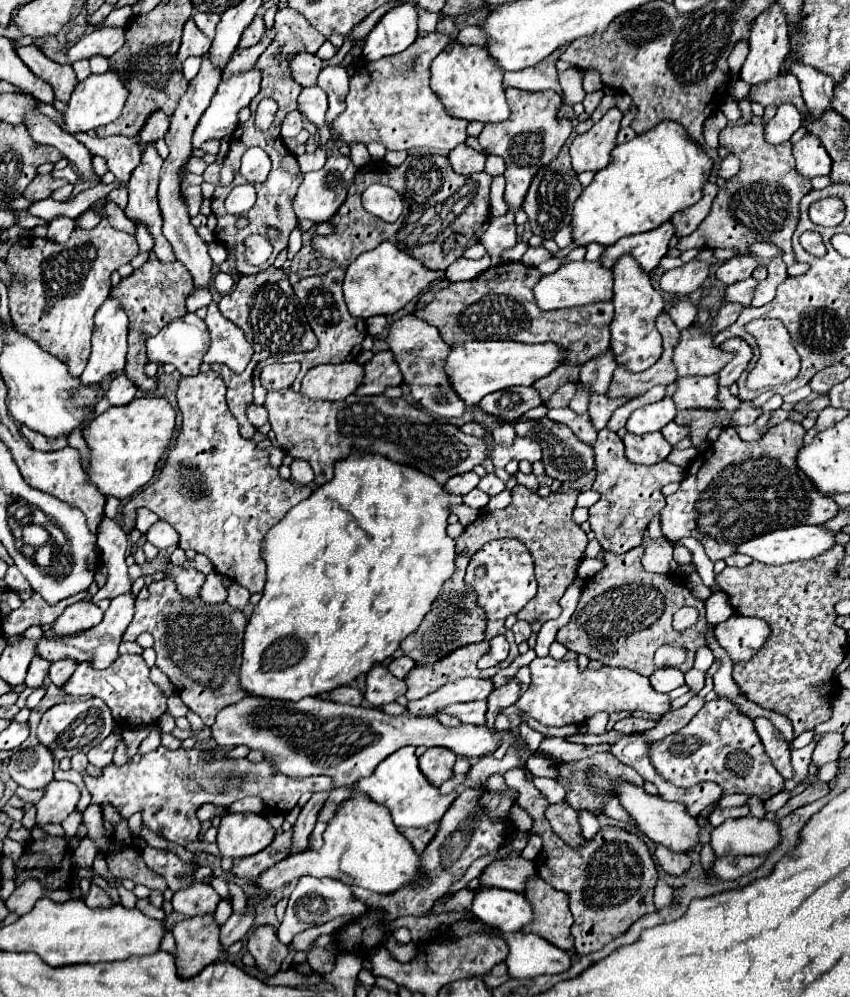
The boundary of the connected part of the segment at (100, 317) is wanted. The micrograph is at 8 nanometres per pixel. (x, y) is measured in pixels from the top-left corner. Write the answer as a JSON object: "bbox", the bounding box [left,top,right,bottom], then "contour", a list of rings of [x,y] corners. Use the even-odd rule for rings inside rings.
{"bbox":[80,294,128,384],"contour":[[[112,294],[102,302],[96,312],[92,334],[92,354],[80,378],[86,384],[98,384],[110,372],[122,372],[126,364],[126,332],[128,316],[120,300]]]}

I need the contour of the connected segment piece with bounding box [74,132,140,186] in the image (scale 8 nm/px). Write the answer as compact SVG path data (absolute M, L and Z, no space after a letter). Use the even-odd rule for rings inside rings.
M86 132L74 134L78 142L82 142L92 154L102 156L108 162L108 170L114 172L116 180L126 186L132 170L140 162L140 144L136 138L128 136L108 136L108 138L92 138Z

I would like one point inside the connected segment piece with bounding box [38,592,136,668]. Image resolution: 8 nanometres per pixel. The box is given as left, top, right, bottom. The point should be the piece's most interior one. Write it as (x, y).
(99, 645)

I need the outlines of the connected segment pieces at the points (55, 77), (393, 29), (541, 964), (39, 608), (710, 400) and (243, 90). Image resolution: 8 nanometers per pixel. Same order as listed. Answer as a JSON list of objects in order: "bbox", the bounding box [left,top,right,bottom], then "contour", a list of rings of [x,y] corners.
[{"bbox":[16,46,79,103],"contour":[[[18,46],[16,54],[32,70],[32,74],[36,74],[52,86],[56,100],[68,103],[79,82],[70,64],[56,64],[36,46]]]},{"bbox":[362,2,418,60],"contour":[[[400,2],[388,10],[376,28],[366,36],[362,54],[368,60],[378,60],[406,50],[418,36],[418,4]]]},{"bbox":[502,934,570,978],"contour":[[[502,934],[510,946],[506,958],[510,978],[532,978],[540,974],[558,974],[568,968],[570,954],[544,942],[536,934]]]},{"bbox":[2,589,88,636],"contour":[[[87,589],[72,597],[61,600],[58,604],[48,604],[48,602],[44,602],[44,598],[40,598],[38,592],[32,592],[32,596],[28,600],[24,600],[20,608],[12,610],[4,618],[4,622],[2,622],[4,636],[22,634],[22,630],[26,630],[28,626],[34,626],[34,624],[40,624],[40,626],[42,624],[52,624],[62,608],[83,600],[88,595]]]},{"bbox":[672,376,720,410],"contour":[[[684,376],[676,380],[676,394],[672,400],[678,410],[684,408],[720,408],[716,400],[718,376]]]},{"bbox":[192,68,260,148],"contour":[[[250,68],[246,74],[222,80],[210,106],[202,114],[194,136],[192,148],[200,148],[208,140],[220,140],[230,136],[238,124],[238,112],[250,104],[260,90],[260,72]]]}]

